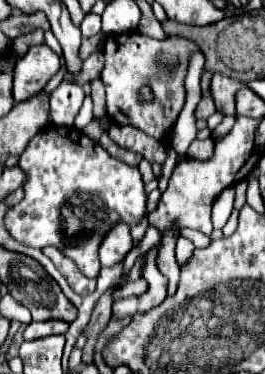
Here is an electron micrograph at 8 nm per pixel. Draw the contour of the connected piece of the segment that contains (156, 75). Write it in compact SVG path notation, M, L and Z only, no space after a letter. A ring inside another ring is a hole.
M130 31L122 33L118 37L106 37L104 45L104 55L106 55L106 65L104 65L104 85L106 85L106 113L108 119L116 125L134 125L142 133L154 137L158 143L170 147L170 135L176 125L178 113L184 107L184 77L186 77L186 65L188 65L188 55L196 51L198 47L192 41L186 41L182 37L168 37L166 41L156 41L152 37L146 37L142 33ZM142 85L150 85L154 91L154 103L142 105L138 101L138 89Z

